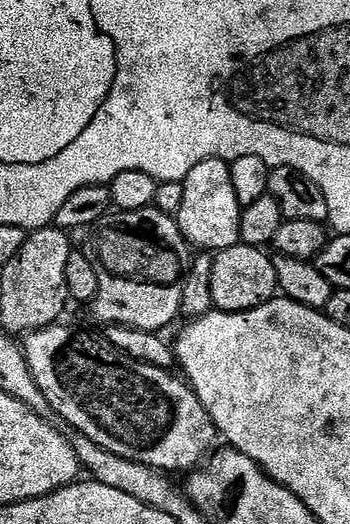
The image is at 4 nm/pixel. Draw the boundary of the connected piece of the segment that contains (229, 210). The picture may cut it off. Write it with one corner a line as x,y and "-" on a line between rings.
206,159
201,161
201,165
193,165
189,177
183,180
182,185
183,196
181,197
181,209
177,218
181,233
187,238
188,244
203,253
218,253
230,247
240,246
239,216
241,208
237,201
237,193
233,193
230,162
226,159

